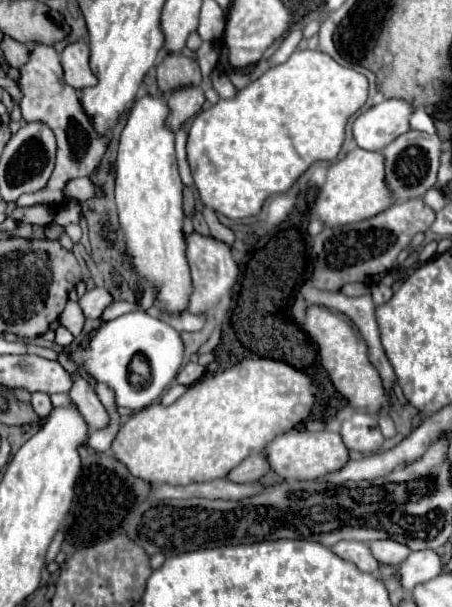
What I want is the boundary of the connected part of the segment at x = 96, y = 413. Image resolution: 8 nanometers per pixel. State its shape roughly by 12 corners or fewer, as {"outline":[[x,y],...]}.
{"outline":[[74,374],[70,398],[90,428],[110,424],[84,376]]}

